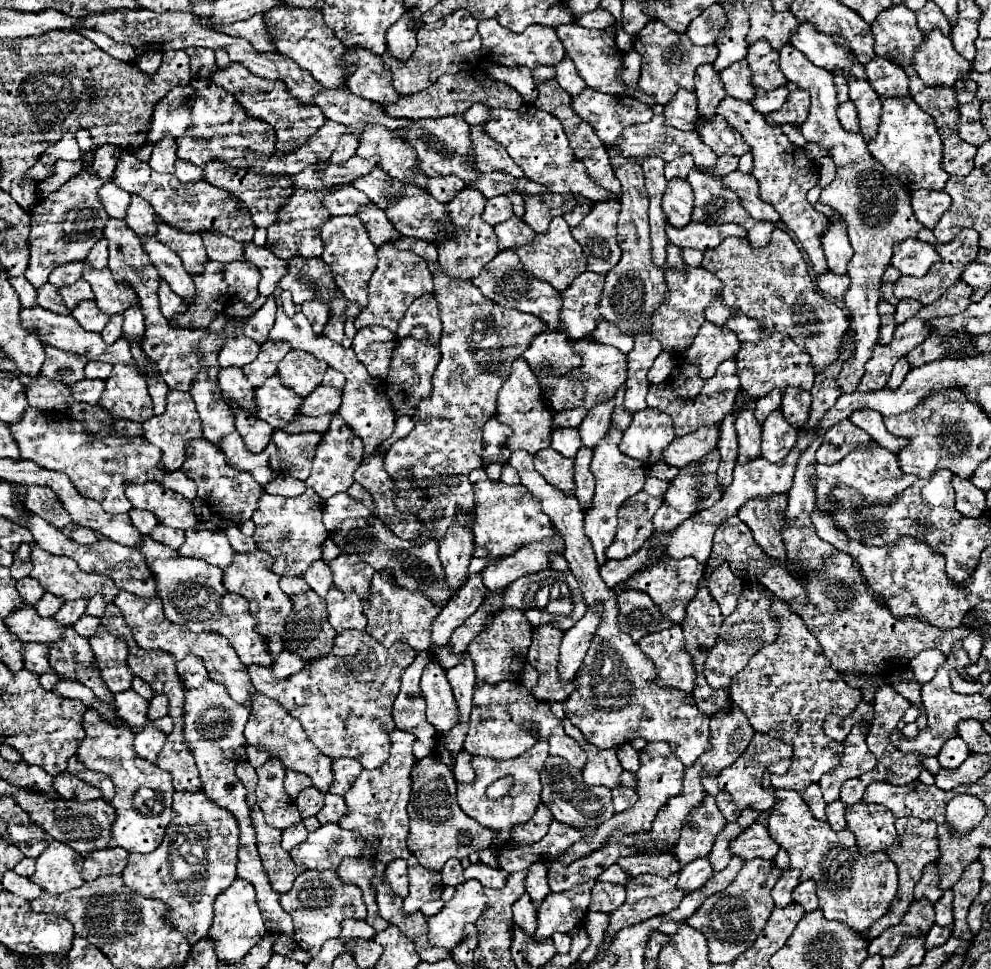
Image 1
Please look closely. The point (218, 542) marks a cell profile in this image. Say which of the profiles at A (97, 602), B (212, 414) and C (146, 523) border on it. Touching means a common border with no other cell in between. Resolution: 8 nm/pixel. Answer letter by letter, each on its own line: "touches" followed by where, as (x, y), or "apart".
A: apart
B: apart
C: apart

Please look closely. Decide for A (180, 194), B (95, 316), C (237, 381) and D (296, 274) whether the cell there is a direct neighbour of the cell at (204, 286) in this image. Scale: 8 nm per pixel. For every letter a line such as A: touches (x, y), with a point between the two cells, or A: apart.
A: apart
B: apart
C: apart
D: apart

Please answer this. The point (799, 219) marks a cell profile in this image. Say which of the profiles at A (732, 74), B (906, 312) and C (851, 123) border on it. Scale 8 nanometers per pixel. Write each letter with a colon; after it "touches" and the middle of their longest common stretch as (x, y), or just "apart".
A: touches (737, 99)
B: apart
C: apart

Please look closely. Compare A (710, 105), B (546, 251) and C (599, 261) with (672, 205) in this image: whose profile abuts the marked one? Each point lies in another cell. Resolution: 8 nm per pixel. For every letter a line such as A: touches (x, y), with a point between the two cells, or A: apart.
A: apart
B: apart
C: apart

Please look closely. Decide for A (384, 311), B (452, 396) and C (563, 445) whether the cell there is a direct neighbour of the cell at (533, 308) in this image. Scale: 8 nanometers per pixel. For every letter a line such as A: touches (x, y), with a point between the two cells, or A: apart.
A: apart
B: touches (508, 306)
C: apart

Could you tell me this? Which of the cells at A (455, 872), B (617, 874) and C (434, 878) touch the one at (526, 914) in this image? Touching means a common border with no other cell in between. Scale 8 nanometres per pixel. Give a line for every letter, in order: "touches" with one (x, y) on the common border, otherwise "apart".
A: apart
B: apart
C: apart

